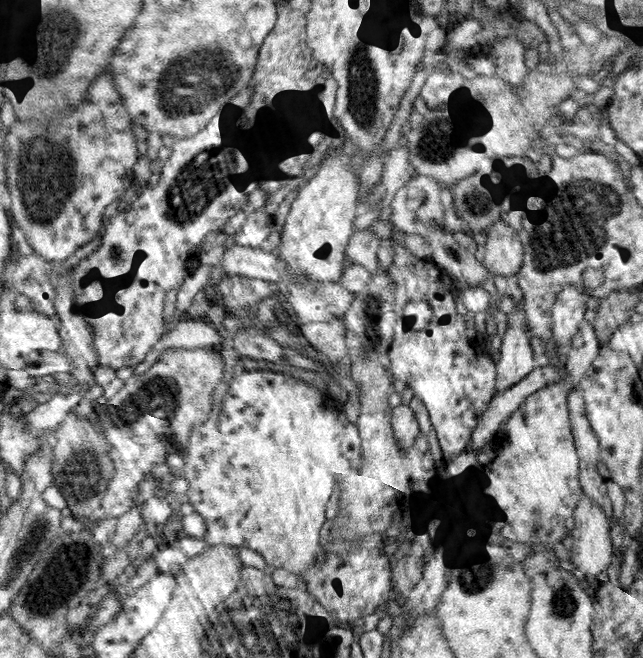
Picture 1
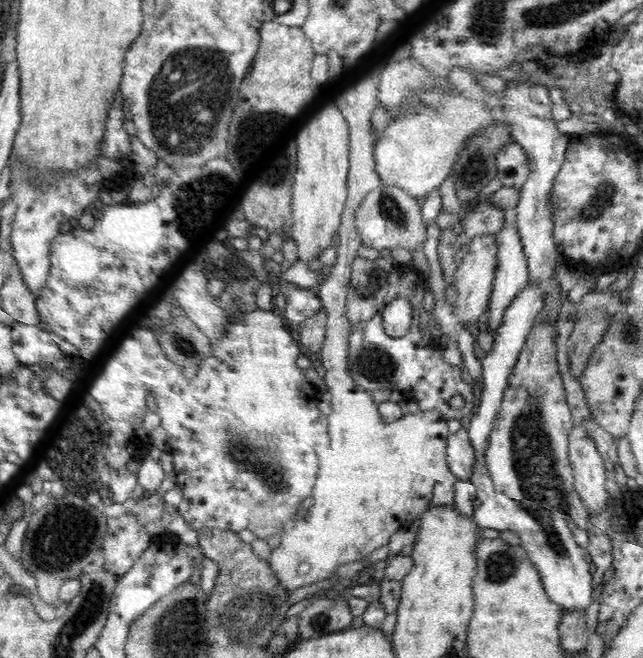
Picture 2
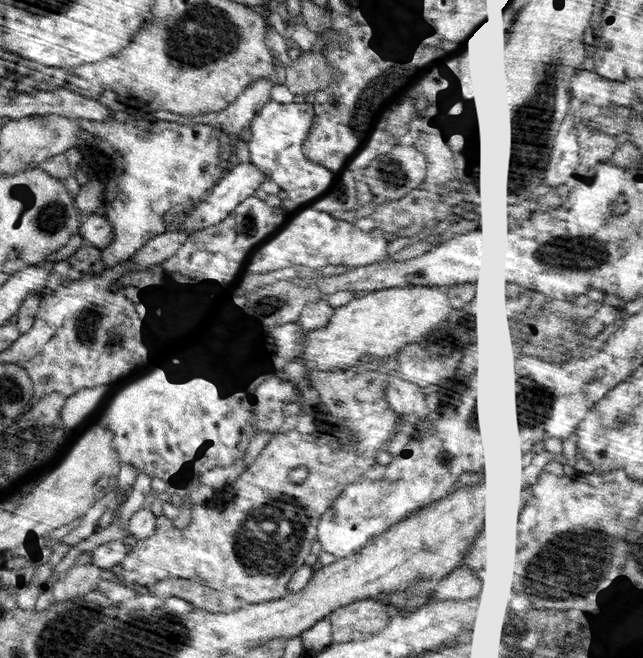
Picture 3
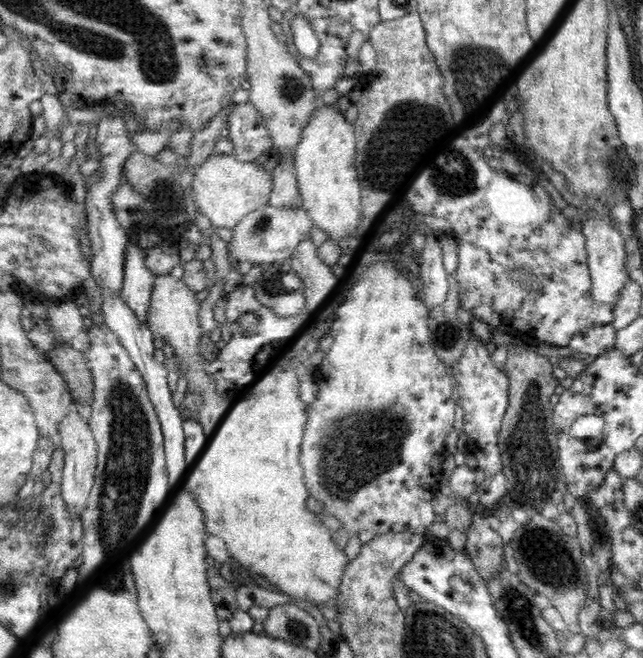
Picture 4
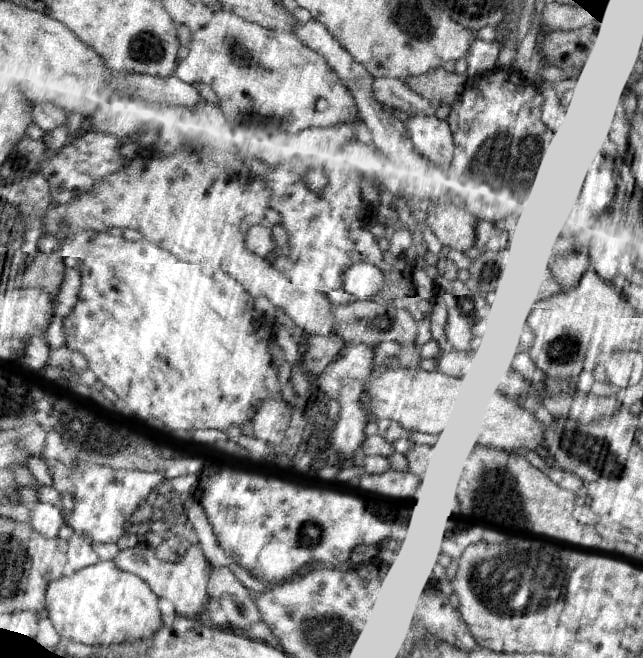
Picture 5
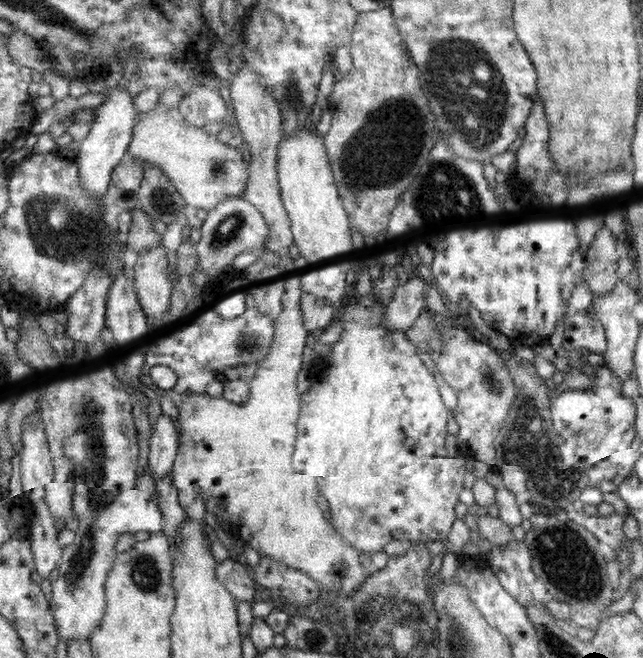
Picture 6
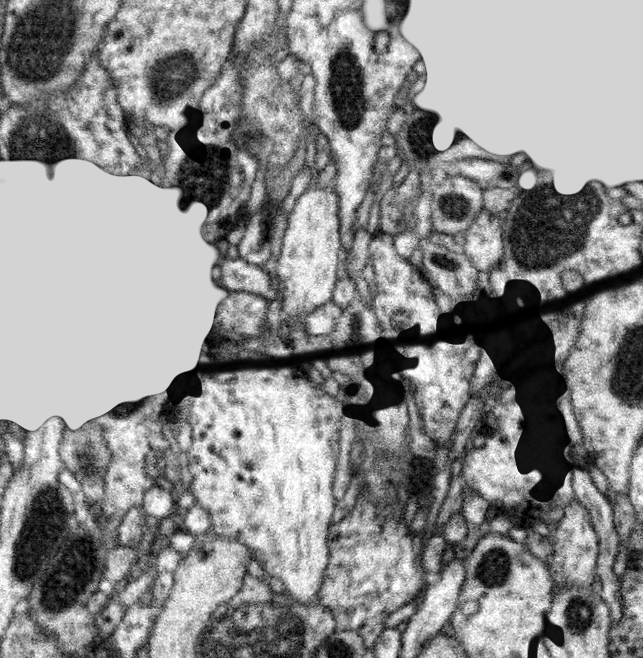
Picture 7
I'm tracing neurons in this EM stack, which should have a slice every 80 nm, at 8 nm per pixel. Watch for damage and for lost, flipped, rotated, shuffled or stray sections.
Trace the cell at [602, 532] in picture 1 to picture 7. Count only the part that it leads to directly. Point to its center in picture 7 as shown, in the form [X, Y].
[573, 546]

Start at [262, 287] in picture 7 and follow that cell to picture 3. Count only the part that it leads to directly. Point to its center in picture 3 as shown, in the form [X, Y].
[404, 398]

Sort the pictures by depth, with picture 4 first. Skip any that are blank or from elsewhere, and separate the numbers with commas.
4, 2, 6, 5, 1, 7, 3

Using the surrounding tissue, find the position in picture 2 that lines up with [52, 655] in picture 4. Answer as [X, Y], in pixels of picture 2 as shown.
[566, 648]

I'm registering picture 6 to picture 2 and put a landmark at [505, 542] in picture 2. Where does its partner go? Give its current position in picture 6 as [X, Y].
[133, 547]

